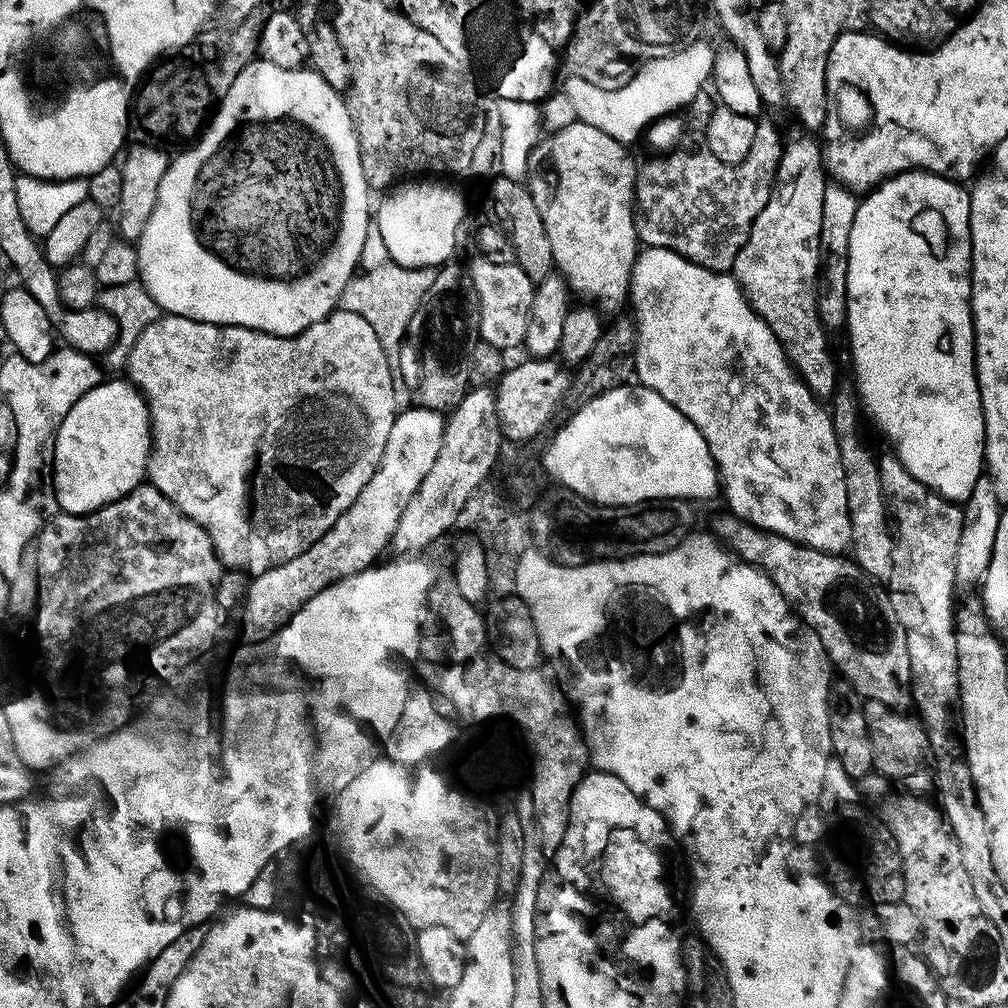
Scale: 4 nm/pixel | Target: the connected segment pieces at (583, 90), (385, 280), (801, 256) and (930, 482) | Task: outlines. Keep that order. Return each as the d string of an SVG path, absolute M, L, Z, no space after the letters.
M702 38L678 54L651 60L629 84L615 88L613 92L594 86L594 82L586 82L586 78L573 75L569 75L568 81L562 84L562 91L574 105L579 123L598 126L598 130L610 134L614 139L628 141L639 133L641 135L657 120L686 107L703 90L704 83L707 85L711 81L716 54L717 49L711 48L707 39Z
M383 262L369 272L361 271L353 276L340 295L339 307L346 312L358 314L374 328L378 334L378 342L382 342L382 350L386 354L386 362L390 366L390 382L394 389L394 402L397 409L403 410L413 403L414 396L410 391L410 380L404 377L400 369L400 343L409 335L410 318L414 318L414 310L426 298L426 290L434 286L437 274L435 268L404 268L400 264Z
M800 134L797 140L792 140L783 145L780 153L780 165L776 171L776 183L772 185L772 193L766 202L766 206L762 206L762 214L758 214L758 218L754 218L750 234L746 238L746 242L742 246L742 250L738 250L738 258L732 263L731 275L735 276L736 283L739 284L744 292L744 297L748 299L748 305L753 308L757 314L766 322L766 326L770 326L770 330L778 338L778 342L784 348L784 354L788 358L789 364L796 369L797 376L804 381L804 384L812 391L812 395L817 398L832 398L837 389L836 382L836 364L832 361L832 356L828 353L828 336L824 333L824 328L820 325L820 312L816 309L816 275L820 272L820 257L822 251L819 244L819 235L822 227L822 202L823 192L826 185L826 169L822 159L822 148L819 143L816 144L811 140L811 135Z
M913 170L911 172L902 172L895 176L889 176L883 184L877 184L875 188L867 193L865 200L861 199L857 206L857 212L854 214L854 222L849 232L849 244L846 251L848 257L848 273L844 276L844 292L848 295L848 340L852 343L852 368L856 371L855 391L858 393L858 400L865 408L868 407L870 415L876 419L876 424L896 443L894 448L895 455L900 457L900 461L904 463L905 470L914 478L918 478L918 482L922 482L928 489L938 496L943 496L945 500L953 502L963 502L970 494L975 482L982 475L982 465L984 459L984 415L982 414L982 406L980 405L980 391L978 390L978 382L976 381L976 335L972 329L972 296L964 296L964 284L972 284L972 260L964 260L964 252L960 252L960 248L956 248L956 244L952 242L952 234L950 234L950 226L946 222L944 210L938 210L940 202L958 202L962 198L965 189L961 187L957 181L950 180L946 176L935 176L932 172L921 172Z

